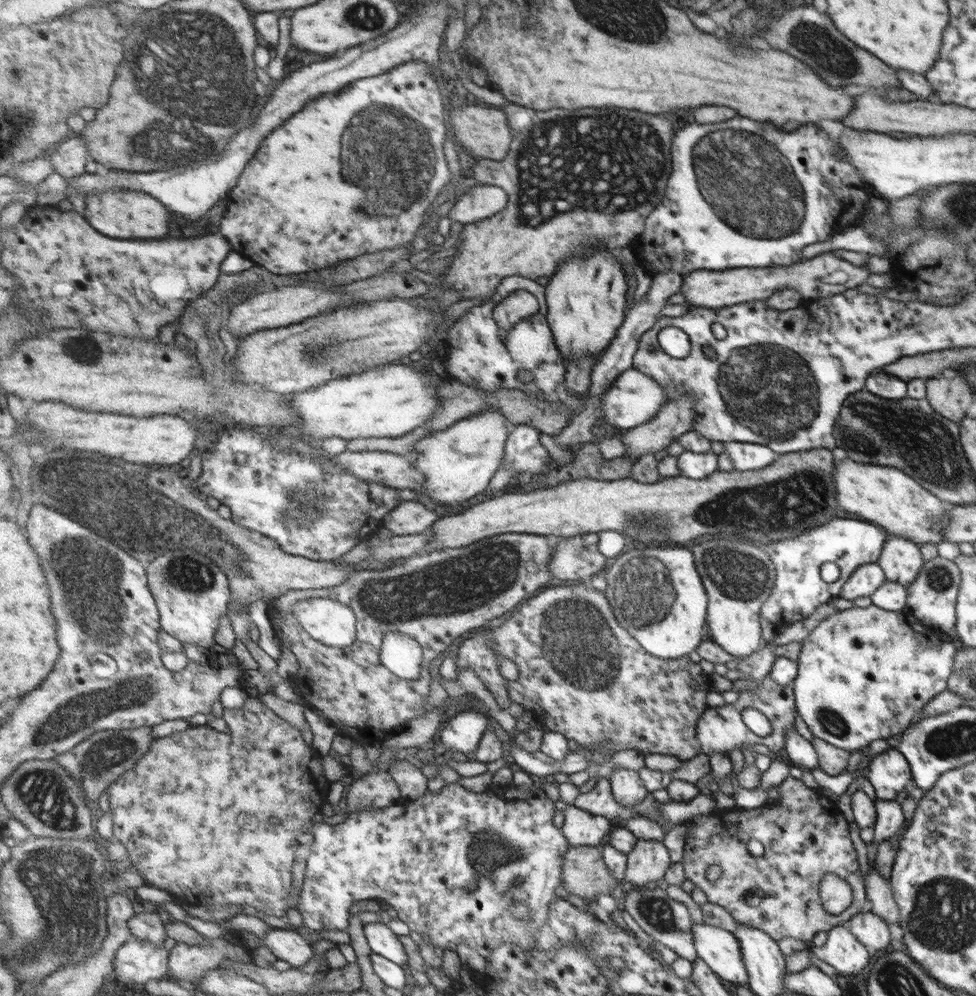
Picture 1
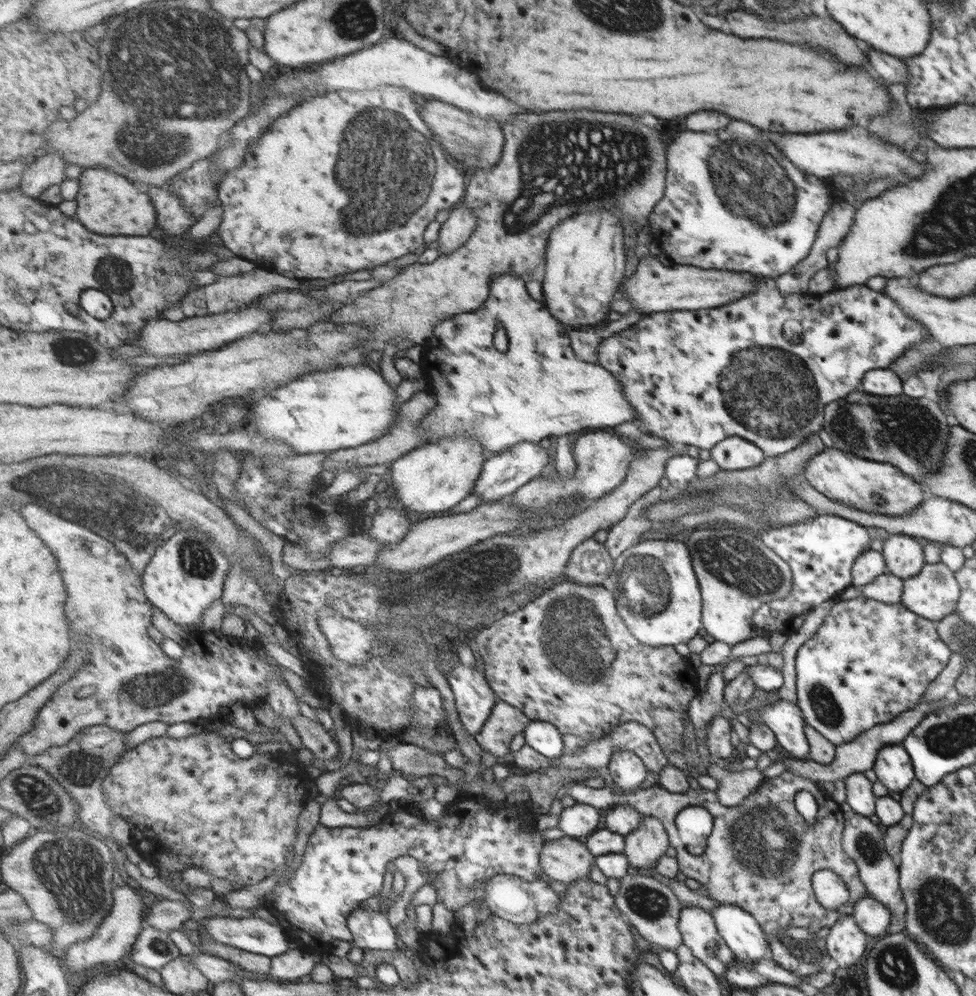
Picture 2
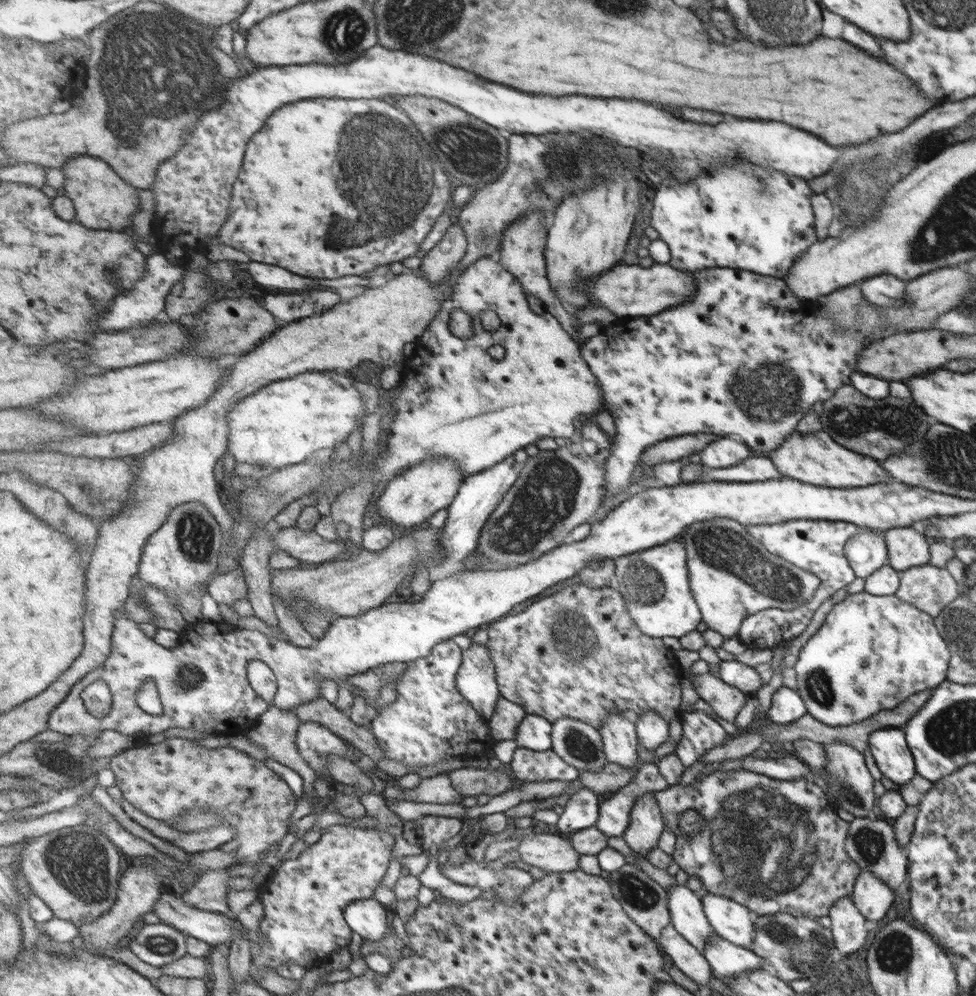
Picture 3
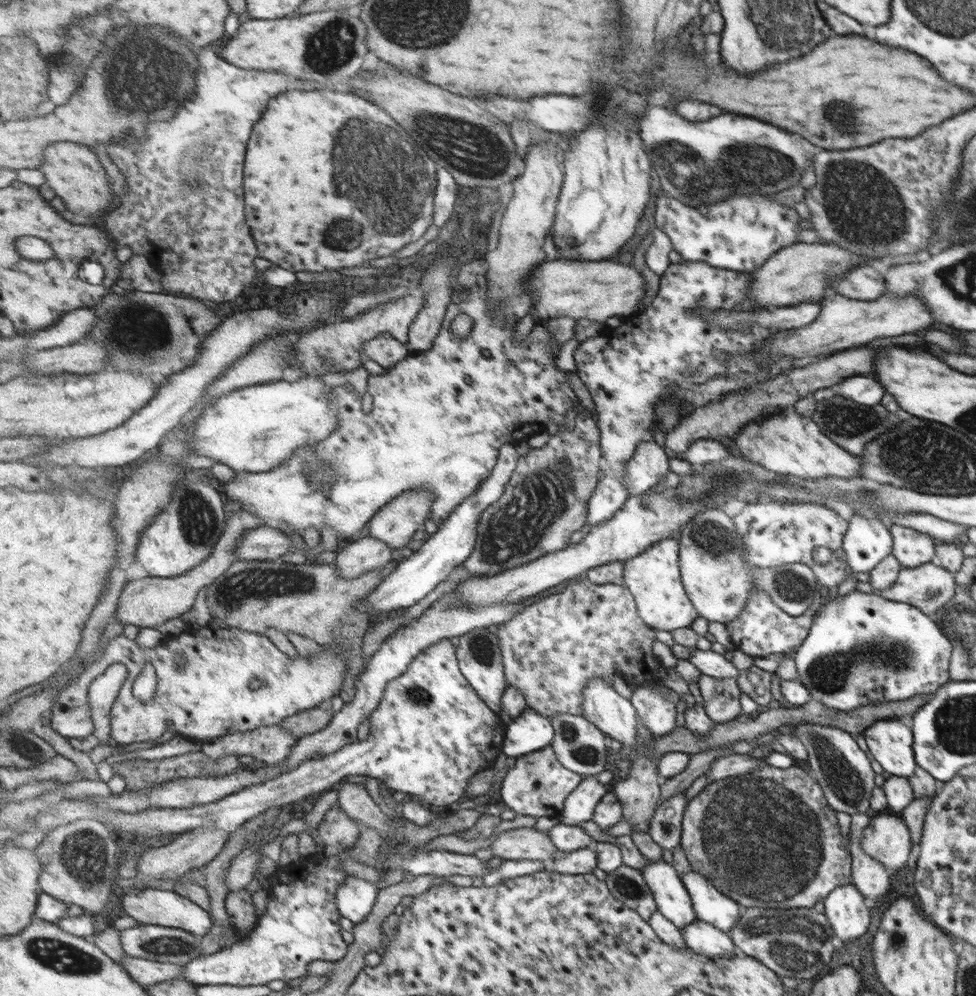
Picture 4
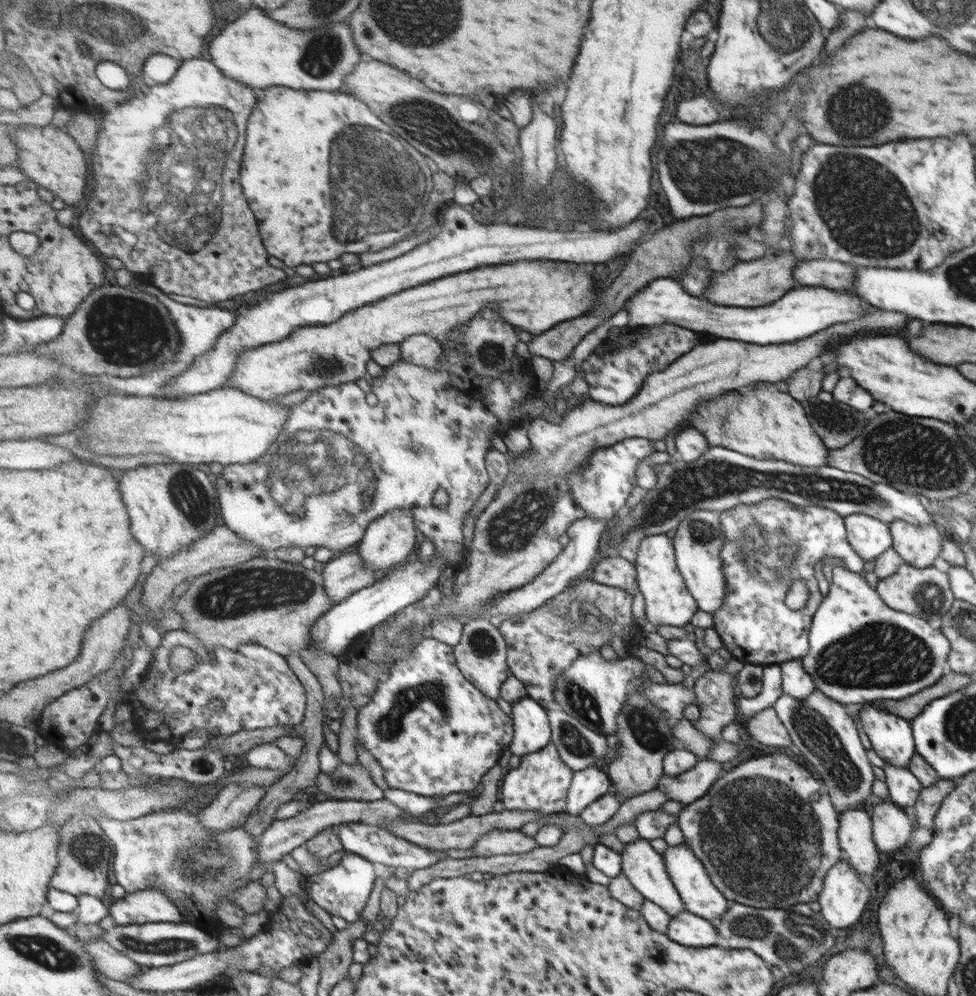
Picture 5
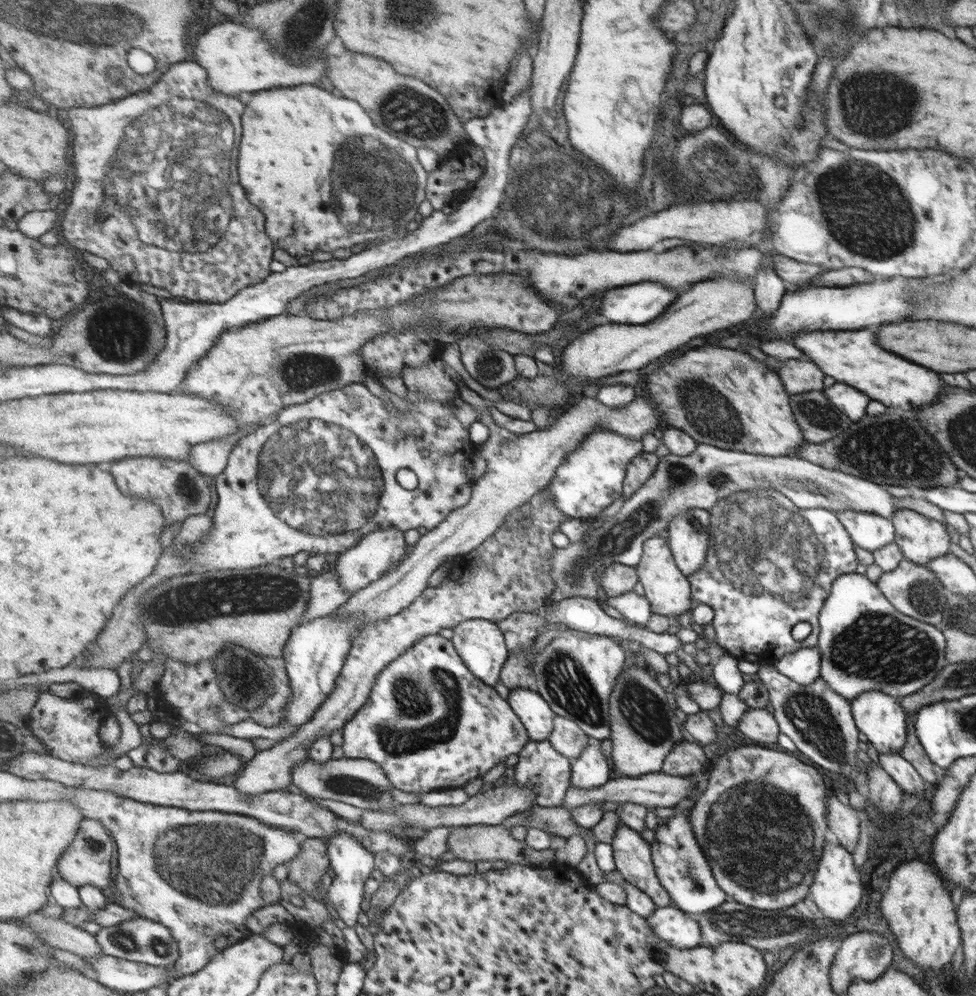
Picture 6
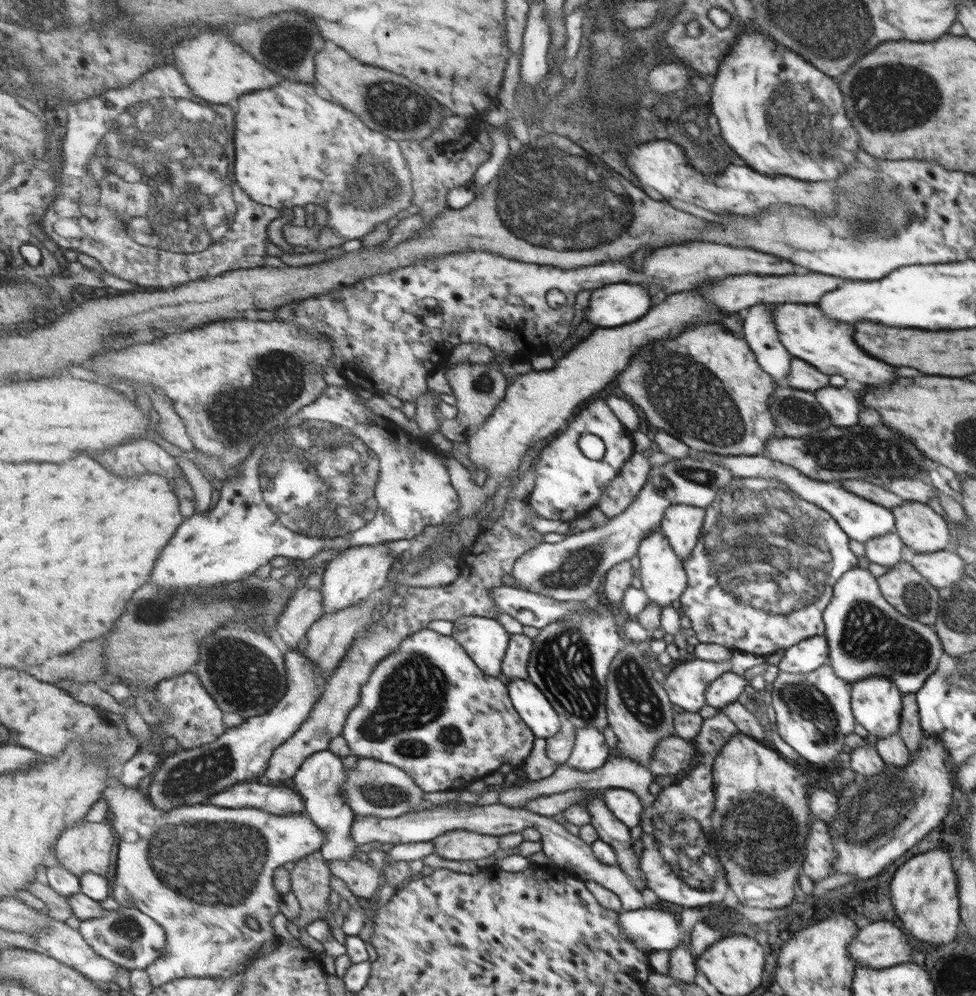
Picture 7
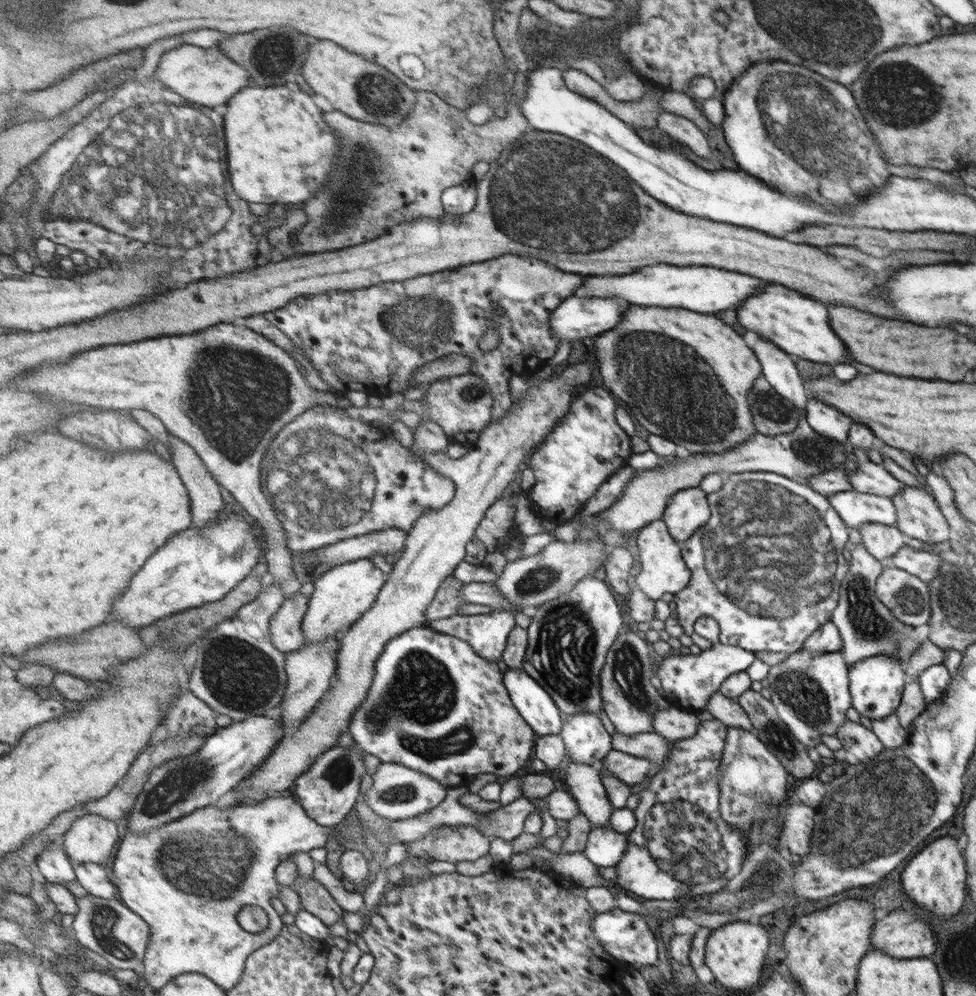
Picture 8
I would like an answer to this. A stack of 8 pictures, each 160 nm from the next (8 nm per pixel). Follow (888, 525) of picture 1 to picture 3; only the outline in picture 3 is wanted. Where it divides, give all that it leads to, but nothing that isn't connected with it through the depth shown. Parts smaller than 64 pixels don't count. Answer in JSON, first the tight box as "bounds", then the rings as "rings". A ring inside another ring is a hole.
{"bounds":[764,429,894,489],"rings":[[[795,429],[795,432],[781,446],[775,447],[773,451],[769,451],[764,456],[770,459],[779,475],[812,486],[845,489],[887,484],[894,481],[874,457],[847,450],[833,442],[829,435],[822,431],[800,435]]]}

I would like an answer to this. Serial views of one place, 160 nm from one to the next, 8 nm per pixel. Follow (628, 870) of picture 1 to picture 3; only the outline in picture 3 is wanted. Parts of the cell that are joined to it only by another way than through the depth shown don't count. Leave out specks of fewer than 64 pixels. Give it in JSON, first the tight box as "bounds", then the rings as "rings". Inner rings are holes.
{"bounds":[621,792,665,858],"rings":[[[652,792],[634,798],[629,811],[629,824],[621,838],[632,853],[646,858],[657,846],[665,822]]]}

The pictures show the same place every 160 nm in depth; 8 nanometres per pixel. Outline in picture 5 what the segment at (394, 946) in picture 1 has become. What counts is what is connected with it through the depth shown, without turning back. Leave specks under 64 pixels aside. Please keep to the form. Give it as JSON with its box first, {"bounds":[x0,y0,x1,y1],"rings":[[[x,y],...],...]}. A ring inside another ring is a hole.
{"bounds":[306,852,377,923],"rings":[[[346,852],[336,867],[313,875],[306,894],[330,915],[340,916],[348,923],[355,922],[359,920],[359,914],[363,912],[375,888],[375,880],[377,874],[373,863],[357,854]]]}

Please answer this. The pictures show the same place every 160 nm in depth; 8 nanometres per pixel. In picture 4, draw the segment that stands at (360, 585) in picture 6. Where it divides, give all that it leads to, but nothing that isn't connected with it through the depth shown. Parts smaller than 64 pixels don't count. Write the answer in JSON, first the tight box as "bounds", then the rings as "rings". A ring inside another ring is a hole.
{"bounds":[370,490,435,548],"rings":[[[431,490],[408,491],[395,501],[386,504],[370,520],[370,536],[386,542],[391,548],[403,548],[411,536],[422,530],[421,526],[431,514],[435,495]]]}

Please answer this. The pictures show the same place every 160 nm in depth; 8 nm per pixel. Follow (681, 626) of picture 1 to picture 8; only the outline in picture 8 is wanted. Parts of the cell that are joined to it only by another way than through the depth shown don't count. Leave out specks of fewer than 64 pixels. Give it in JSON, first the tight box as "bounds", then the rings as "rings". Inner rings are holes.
{"bounds":[634,519,691,601],"rings":[[[662,519],[647,523],[635,538],[637,548],[637,570],[634,582],[639,590],[652,601],[659,600],[663,594],[672,594],[685,588],[685,584],[690,579],[691,571],[681,560],[682,554],[679,554],[679,547],[666,529],[666,524]]]}

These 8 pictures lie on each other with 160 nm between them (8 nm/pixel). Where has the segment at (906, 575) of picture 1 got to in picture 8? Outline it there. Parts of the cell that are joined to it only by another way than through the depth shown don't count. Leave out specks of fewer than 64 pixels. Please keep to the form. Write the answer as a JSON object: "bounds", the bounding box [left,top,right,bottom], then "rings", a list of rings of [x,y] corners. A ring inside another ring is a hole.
{"bounds":[890,485,947,545],"rings":[[[903,485],[890,500],[896,512],[895,527],[903,534],[932,545],[947,540],[947,522],[926,488]]]}

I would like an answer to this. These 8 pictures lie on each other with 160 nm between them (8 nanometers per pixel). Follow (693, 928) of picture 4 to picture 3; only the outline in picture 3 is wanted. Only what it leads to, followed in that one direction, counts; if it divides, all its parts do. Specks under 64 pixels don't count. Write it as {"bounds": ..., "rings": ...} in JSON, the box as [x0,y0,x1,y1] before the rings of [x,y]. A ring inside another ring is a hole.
{"bounds":[702,933,766,980],"rings":[[[713,933],[703,945],[702,956],[715,977],[729,980],[734,976],[747,974],[751,970],[766,968],[749,949],[744,949]]]}

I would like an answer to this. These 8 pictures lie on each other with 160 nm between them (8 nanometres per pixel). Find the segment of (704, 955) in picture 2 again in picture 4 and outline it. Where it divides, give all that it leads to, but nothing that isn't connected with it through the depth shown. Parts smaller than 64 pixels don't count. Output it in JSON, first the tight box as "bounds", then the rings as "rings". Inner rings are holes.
{"bounds":[641,859,696,930],"rings":[[[662,859],[649,862],[641,871],[641,876],[653,895],[656,910],[679,930],[696,919],[691,899],[670,864]]]}

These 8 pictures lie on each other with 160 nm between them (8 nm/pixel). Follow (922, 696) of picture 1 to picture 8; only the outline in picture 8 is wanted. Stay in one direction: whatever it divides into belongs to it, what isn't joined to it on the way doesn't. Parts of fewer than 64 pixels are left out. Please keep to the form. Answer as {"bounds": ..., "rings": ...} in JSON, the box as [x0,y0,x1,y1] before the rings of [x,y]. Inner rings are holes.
{"bounds":[830,543,920,668],"rings":[[[861,543],[848,544],[846,557],[848,569],[842,579],[841,590],[838,592],[840,598],[830,621],[837,628],[837,634],[841,638],[839,652],[847,668],[875,655],[891,655],[900,663],[906,664],[910,654],[917,650],[920,644],[919,641],[915,641],[915,634],[914,639],[910,638],[912,628],[903,625],[874,592],[874,584],[885,564],[878,561]]]}

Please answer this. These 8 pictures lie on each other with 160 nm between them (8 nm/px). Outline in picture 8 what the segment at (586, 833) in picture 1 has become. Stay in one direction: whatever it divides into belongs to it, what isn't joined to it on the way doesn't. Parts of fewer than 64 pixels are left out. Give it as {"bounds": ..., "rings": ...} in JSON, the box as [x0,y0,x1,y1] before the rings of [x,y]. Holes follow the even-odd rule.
{"bounds":[560,712,612,766],"rings":[[[601,712],[597,713],[577,713],[566,717],[560,735],[566,742],[568,756],[570,760],[578,763],[595,766],[612,749],[610,735],[601,725]]]}

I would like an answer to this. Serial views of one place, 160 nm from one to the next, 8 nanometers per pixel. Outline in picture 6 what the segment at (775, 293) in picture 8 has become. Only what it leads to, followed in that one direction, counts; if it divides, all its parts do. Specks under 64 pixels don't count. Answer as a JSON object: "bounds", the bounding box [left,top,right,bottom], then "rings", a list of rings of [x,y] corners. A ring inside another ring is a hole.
{"bounds":[787,330,943,410],"rings":[[[830,330],[801,331],[787,336],[791,345],[803,353],[813,364],[823,368],[823,374],[835,378],[835,383],[843,382],[867,394],[873,400],[881,400],[885,406],[897,406],[901,410],[911,410],[931,404],[943,382],[935,372],[897,358],[891,352],[881,350],[873,334],[867,330],[839,332]]]}

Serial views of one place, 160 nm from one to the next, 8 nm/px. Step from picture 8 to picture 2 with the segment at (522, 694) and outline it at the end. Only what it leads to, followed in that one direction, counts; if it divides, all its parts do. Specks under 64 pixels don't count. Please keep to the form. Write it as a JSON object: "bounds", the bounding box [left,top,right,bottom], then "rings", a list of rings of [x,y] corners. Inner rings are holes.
{"bounds":[524,719,563,759],"rings":[[[534,719],[524,730],[526,743],[538,750],[541,754],[555,759],[563,753],[563,734],[550,722]]]}

